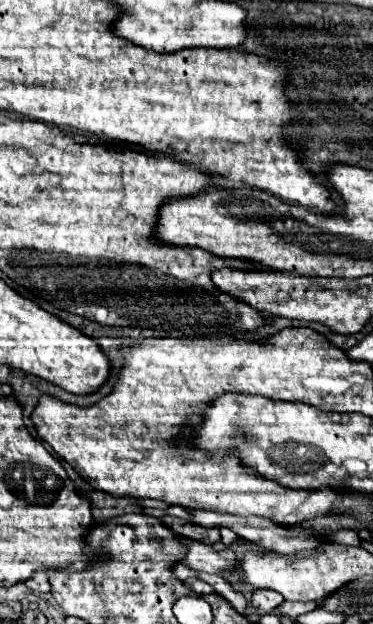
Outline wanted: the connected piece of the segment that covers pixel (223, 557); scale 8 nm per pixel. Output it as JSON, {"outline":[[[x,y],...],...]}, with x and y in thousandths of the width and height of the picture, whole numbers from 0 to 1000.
{"outline":[[[483,857],[472,864],[499,877],[499,889],[483,902],[493,902],[515,915],[579,918],[579,915],[590,915],[601,909],[622,909],[622,902],[633,902],[633,889],[622,880],[574,883],[568,873],[542,870],[542,867],[520,867],[520,864],[483,861]]]}

